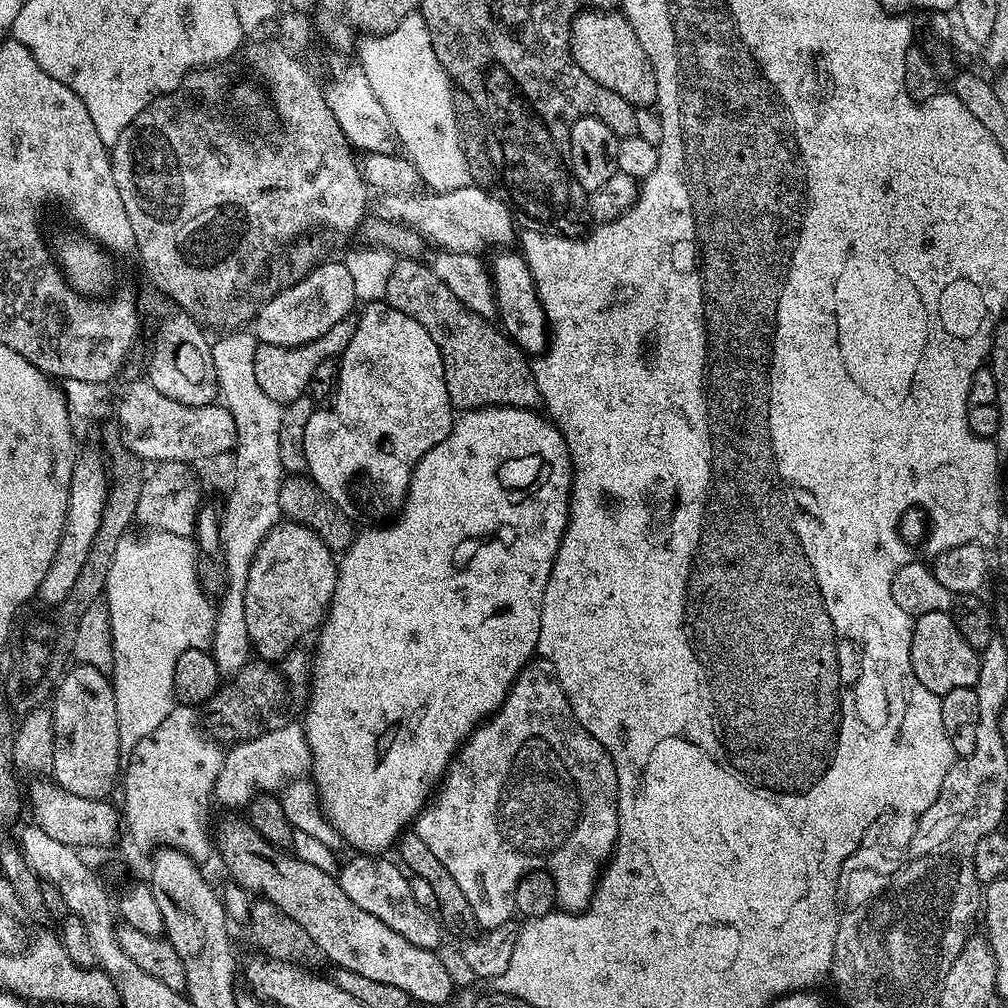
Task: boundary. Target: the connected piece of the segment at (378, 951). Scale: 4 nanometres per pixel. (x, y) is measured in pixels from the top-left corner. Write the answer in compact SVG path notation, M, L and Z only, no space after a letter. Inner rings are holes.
M247 819L228 821L220 830L220 833L215 833L215 843L218 845L218 856L224 859L224 864L228 867L228 872L233 881L239 884L245 892L255 894L257 897L274 902L274 906L278 906L278 910L282 910L282 914L290 914L290 918L294 918L294 922L298 922L298 926L302 926L302 930L306 930L306 934L310 934L310 938L314 938L316 945L324 951L325 957L329 961L333 960L333 965L336 968L345 968L354 974L363 974L366 978L371 978L374 982L390 982L390 986L398 986L400 990L406 990L409 999L420 1004L444 1004L452 996L452 972L436 957L437 953L430 948L422 946L414 946L410 942L406 942L406 938L402 938L402 934L398 934L394 930L390 930L390 926L386 926L386 922L382 922L378 918L374 918L374 914L366 914L366 910L362 910L362 906L354 906L354 902L350 902L350 898L346 896L346 890L342 890L339 879L335 875L332 876L324 868L319 868L316 864L307 864L304 860L299 860L296 856L288 856L287 851L281 850L267 840L254 825L249 824Z

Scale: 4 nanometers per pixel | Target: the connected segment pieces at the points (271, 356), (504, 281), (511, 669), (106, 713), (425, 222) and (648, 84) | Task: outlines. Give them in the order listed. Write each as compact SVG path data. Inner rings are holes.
M349 318L342 322L334 322L322 338L314 338L314 342L306 342L302 346L287 348L286 346L274 346L273 344L257 343L254 350L254 378L258 378L258 386L269 398L274 398L281 406L294 402L299 396L305 395L308 383L314 374L314 369L321 362L336 360L350 346L350 338L354 338L356 320Z
M512 250L497 251L493 255L496 257L493 258L492 264L490 260L492 289L496 295L496 315L508 339L517 344L521 352L539 354L547 348L550 339L548 319L523 255L516 250L508 251Z
M489 406L486 408L473 408L465 411L464 416L453 423L450 434L438 442L430 450L426 450L423 458L416 463L416 469L412 472L412 477L408 480L408 494L402 501L402 507L399 509L397 518L393 524L388 524L385 528L376 528L380 526L368 526L365 532L357 531L352 538L352 545L339 557L338 571L336 574L336 589L332 595L332 601L328 607L328 614L324 618L324 623L318 629L316 640L316 652L311 657L312 678L311 688L308 694L307 705L302 712L302 723L306 742L310 746L312 755L312 767L310 769L310 780L316 787L316 793L319 796L321 808L324 815L328 817L330 823L336 828L338 834L349 844L356 847L355 851L360 854L384 854L387 848L397 843L400 837L404 835L406 829L419 816L420 811L424 809L433 795L434 789L444 778L444 773L448 771L448 766L452 762L453 756L460 751L460 745L471 736L475 728L480 727L492 713L496 712L504 705L504 700L508 697L508 691L512 689L512 683L516 680L516 675L528 664L528 661L537 655L536 647L538 646L538 630L540 629L540 619L542 618L542 602L546 594L546 586L550 582L550 570L554 566L554 558L558 554L558 546L564 537L564 531L568 525L568 505L572 494L572 455L566 444L566 438L561 434L559 428L552 423L547 415L531 408L498 408Z
M73 664L73 674L60 689L59 708L52 722L54 758L51 775L61 786L74 786L81 794L108 794L122 772L118 742L118 710L112 681L92 665Z
M469 186L449 192L425 191L410 196L379 197L375 215L381 220L390 220L412 228L429 245L446 252L483 253L483 248L500 250L517 239L518 227L512 221L514 212L503 199L491 196L484 186ZM504 204L505 205L504 205ZM432 243L432 244L431 244Z
M585 10L572 19L568 48L574 62L583 72L594 77L606 90L614 90L637 109L651 109L658 98L654 66L638 42L638 34L620 10Z

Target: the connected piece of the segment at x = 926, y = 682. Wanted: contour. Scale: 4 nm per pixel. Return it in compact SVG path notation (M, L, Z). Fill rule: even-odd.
M947 612L915 617L910 642L910 662L914 666L914 674L918 674L920 686L937 698L945 696L950 690L975 688L978 682L980 652L972 648L966 638L962 638L958 626Z

